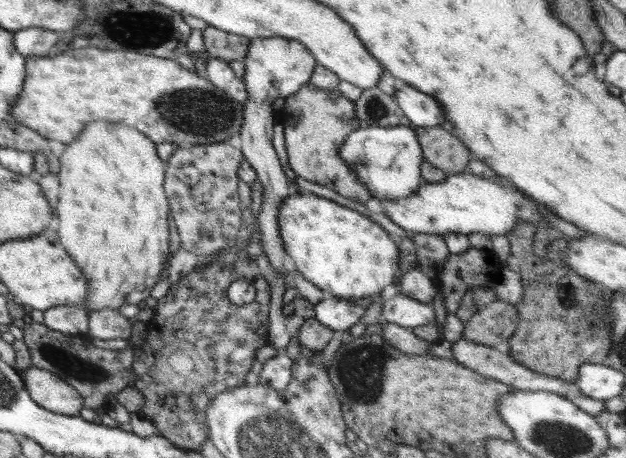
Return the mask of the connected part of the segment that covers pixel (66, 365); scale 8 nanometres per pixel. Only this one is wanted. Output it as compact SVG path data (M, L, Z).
M34 321L26 324L22 330L22 340L31 354L32 366L46 369L65 383L69 383L83 398L85 408L94 410L104 407L107 409L109 394L115 396L137 381L137 375L130 368L134 358L134 350L131 347L123 350L109 350L95 346L93 352L89 354L86 347L93 345L93 342L87 343L78 334L64 334Z

